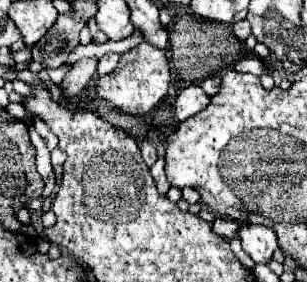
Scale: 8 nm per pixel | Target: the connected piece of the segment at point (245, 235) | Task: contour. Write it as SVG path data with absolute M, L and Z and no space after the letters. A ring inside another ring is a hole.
M244 224L238 232L242 250L250 254L250 258L256 264L268 264L272 258L272 252L278 246L278 240L274 236L274 230L260 224Z

